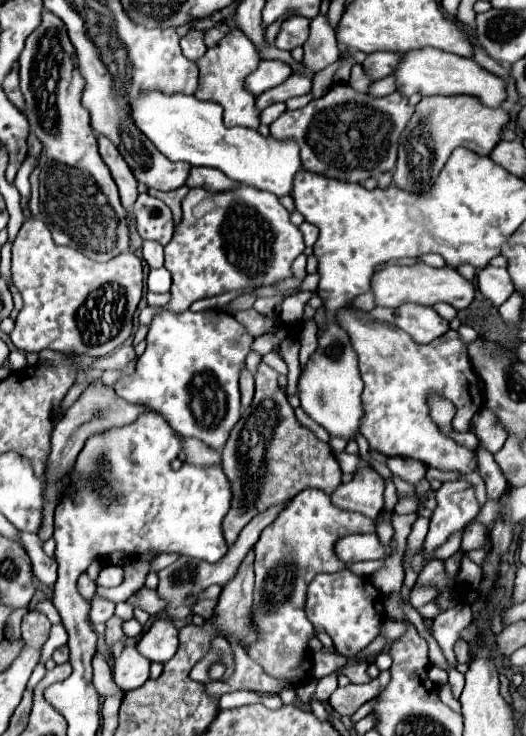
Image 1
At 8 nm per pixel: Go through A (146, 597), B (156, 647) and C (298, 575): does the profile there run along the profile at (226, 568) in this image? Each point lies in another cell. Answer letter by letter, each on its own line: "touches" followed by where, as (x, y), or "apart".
A: touches (162, 600)
B: touches (168, 617)
C: touches (267, 525)

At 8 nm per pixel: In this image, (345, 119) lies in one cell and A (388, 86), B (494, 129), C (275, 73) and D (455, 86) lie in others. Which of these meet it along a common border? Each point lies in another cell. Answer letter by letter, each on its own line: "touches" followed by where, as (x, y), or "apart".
A: touches (380, 96)
B: touches (399, 139)
C: apart
D: touches (402, 93)

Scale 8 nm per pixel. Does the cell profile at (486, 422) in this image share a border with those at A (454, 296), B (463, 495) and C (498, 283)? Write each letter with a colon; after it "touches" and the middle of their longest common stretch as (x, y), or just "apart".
A: apart
B: apart
C: apart

